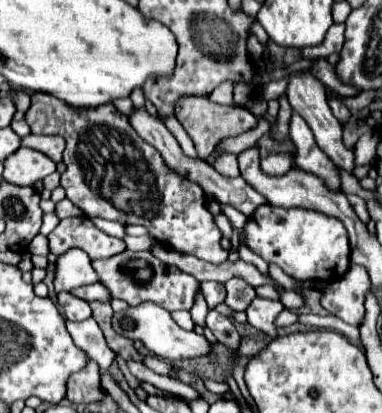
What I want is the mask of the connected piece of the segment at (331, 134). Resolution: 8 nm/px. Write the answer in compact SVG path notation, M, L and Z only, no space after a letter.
M295 73L295 75L289 77L289 85L287 85L285 95L287 95L287 99L289 99L293 111L297 111L297 113L309 123L309 127L311 127L311 131L313 131L313 135L315 135L315 141L317 141L317 145L325 151L325 155L327 155L337 167L343 167L343 169L351 171L351 169L355 167L355 163L353 163L355 155L353 155L353 151L349 151L349 149L343 145L343 141L341 141L341 127L343 127L343 125L335 119L335 115L331 113L331 109L329 109L329 105L327 105L327 93L325 93L323 83L321 83L319 79L315 79L311 73Z

